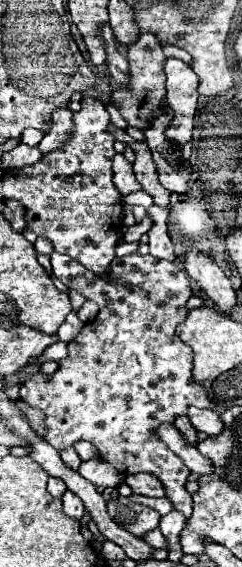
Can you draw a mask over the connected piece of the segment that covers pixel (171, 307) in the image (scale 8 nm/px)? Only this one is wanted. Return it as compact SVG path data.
M52 253L50 259L52 259L54 275L70 289L82 293L86 299L94 299L100 311L96 319L86 323L84 329L78 333L78 337L68 343L68 357L58 361L58 369L52 375L36 373L32 379L28 379L22 385L20 397L26 403L32 403L34 407L46 411L46 427L48 427L46 441L54 449L62 451L74 445L76 441L84 439L96 445L100 457L124 475L154 473L164 483L166 497L174 503L174 507L178 507L178 511L190 517L192 495L186 491L190 469L156 435L156 429L162 423L174 423L178 415L186 415L190 405L222 413L222 407L210 399L202 383L194 381L192 349L186 343L182 343L180 337L176 335L176 327L188 315L186 301L192 297L188 273L182 271L176 263L154 259L152 255L140 255L140 253L116 257L112 261L108 279L94 275L92 271L88 271L68 255Z

